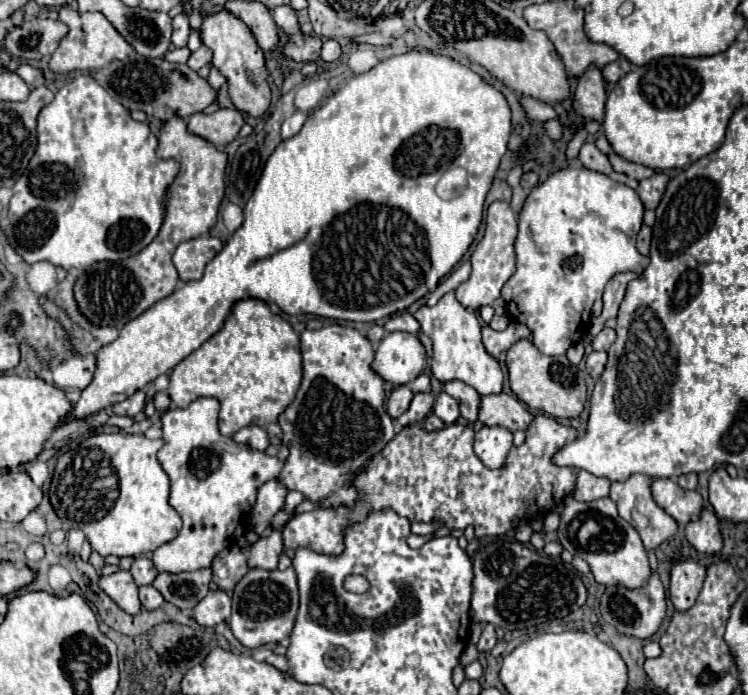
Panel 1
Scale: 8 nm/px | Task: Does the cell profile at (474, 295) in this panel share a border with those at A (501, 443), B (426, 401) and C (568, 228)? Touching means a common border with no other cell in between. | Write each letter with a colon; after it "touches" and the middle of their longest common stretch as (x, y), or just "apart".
A: apart
B: apart
C: touches (515, 254)

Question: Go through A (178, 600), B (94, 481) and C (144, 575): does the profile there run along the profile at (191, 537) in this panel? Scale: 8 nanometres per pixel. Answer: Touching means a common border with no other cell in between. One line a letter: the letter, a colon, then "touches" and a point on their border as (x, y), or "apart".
A: touches (183, 571)
B: touches (168, 499)
C: touches (154, 565)

